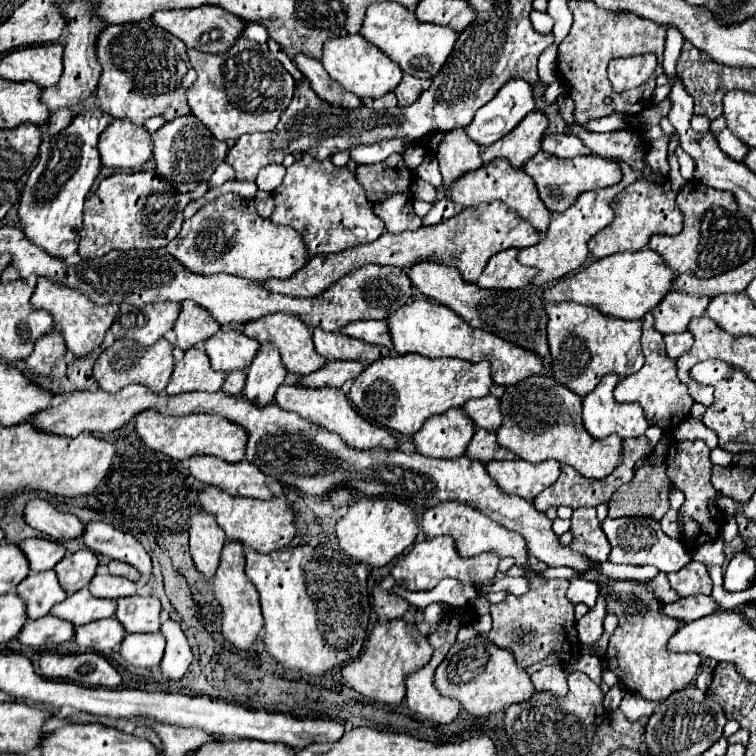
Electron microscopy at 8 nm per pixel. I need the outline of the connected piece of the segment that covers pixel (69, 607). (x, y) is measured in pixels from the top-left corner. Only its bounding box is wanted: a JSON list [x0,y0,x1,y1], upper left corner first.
[51,588,117,626]

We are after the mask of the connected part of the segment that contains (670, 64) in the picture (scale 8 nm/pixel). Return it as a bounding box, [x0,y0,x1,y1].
[663,24,685,76]

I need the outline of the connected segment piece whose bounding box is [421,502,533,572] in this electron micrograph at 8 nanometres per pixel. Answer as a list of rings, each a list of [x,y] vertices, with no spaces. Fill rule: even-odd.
[[[445,502],[441,506],[425,510],[421,526],[423,526],[423,532],[425,532],[427,540],[437,538],[437,536],[445,536],[445,534],[451,536],[455,540],[459,556],[463,556],[463,558],[467,558],[467,556],[473,558],[473,556],[483,554],[483,552],[495,552],[499,558],[515,558],[515,564],[519,568],[523,568],[525,572],[533,572],[529,562],[527,562],[525,540],[517,532],[511,532],[511,530],[499,526],[497,522],[493,522],[491,518],[487,518],[485,514],[481,514],[479,510],[475,510],[467,504]]]

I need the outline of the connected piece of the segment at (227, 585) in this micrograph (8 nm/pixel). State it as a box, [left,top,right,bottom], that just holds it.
[213,542,263,652]

